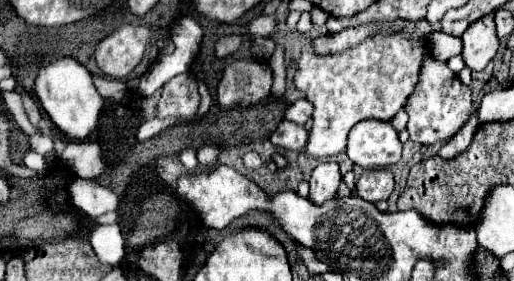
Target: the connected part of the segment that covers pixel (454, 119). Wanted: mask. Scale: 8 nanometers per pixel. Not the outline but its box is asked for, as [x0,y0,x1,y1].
[404,56,472,146]

